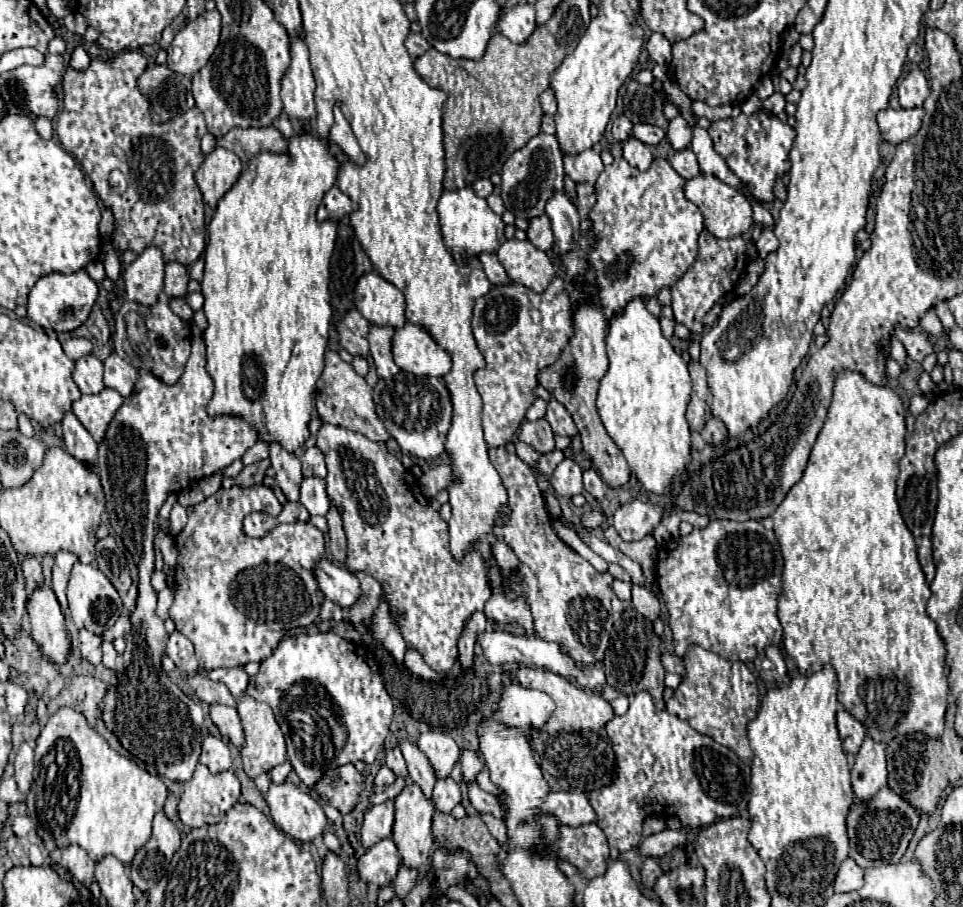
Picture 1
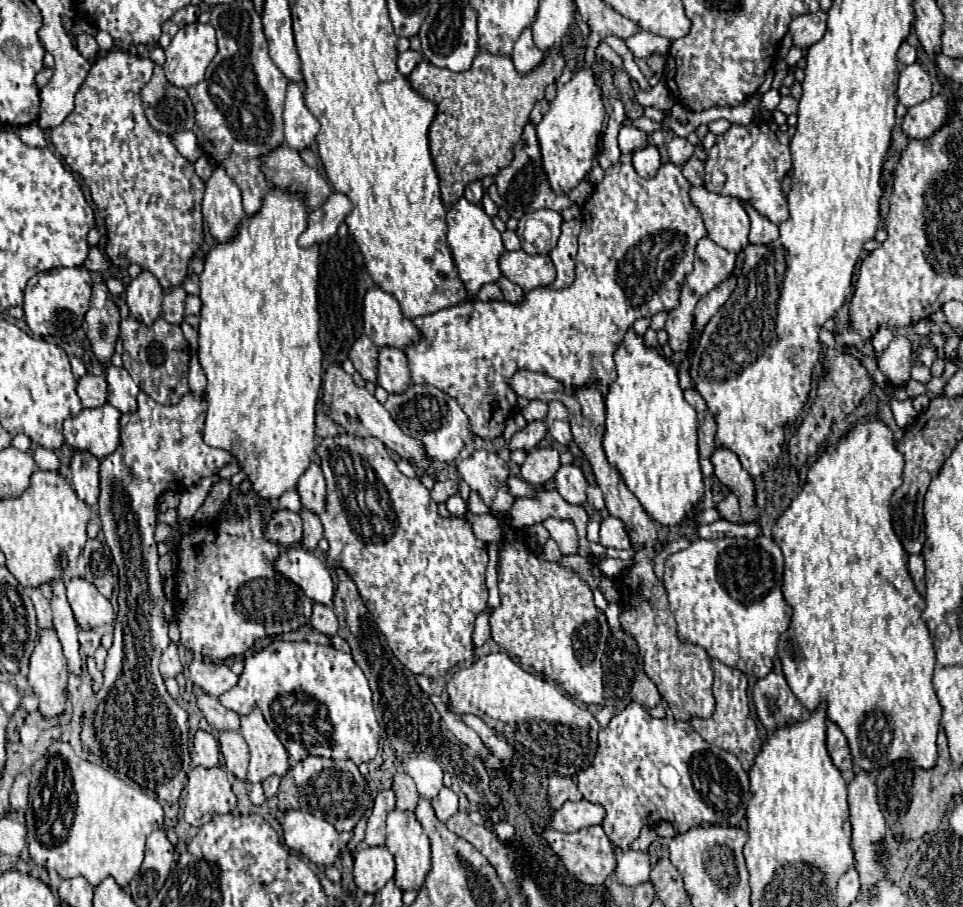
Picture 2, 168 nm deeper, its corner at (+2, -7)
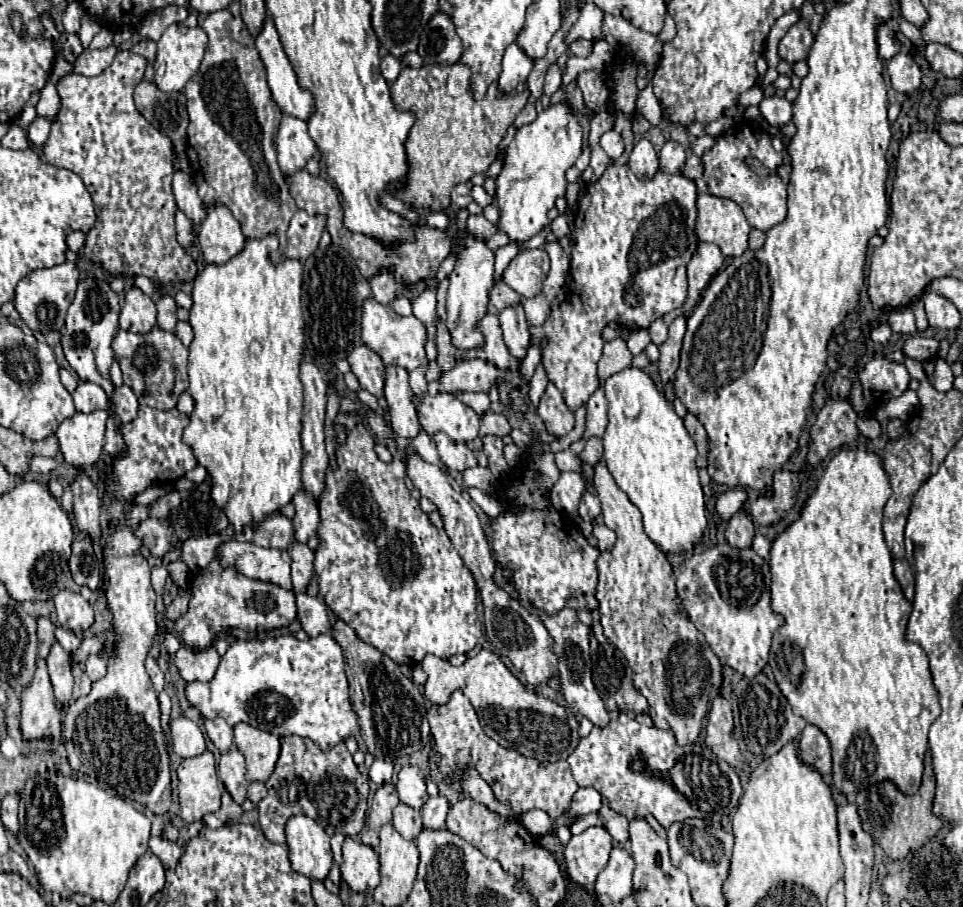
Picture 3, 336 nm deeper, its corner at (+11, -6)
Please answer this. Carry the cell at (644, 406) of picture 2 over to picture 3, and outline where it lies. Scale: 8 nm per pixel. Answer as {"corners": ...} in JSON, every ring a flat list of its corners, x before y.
{"corners":[[626,368,606,380,608,400,608,428,604,432,604,460,616,482,616,486,628,496,628,500,642,512,644,530,648,538,664,554,690,552,706,530,706,506,702,486,698,482,696,446,688,436,682,418,674,412,670,402,658,392,656,384,640,368]]}

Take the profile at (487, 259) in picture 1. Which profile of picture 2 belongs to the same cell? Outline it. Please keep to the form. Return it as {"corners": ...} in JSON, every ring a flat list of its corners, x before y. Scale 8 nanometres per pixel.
{"corners":[[499,277,497,285,499,285,499,289,503,291,503,297,505,297,507,301,511,301,511,303,521,303,521,301,523,301,523,289,521,289,519,285,511,283,507,277]]}

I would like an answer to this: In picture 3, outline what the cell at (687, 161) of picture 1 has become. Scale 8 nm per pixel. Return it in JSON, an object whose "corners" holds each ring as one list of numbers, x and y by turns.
{"corners":[[696,154,688,156,682,174,684,174,686,178,690,178,690,180,698,180,698,178,702,178,702,172,704,172,704,168,702,168,702,160,700,160]]}

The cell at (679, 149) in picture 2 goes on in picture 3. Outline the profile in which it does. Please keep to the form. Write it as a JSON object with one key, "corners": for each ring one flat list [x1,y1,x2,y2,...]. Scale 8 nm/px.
{"corners":[[666,142,660,150,660,170,670,174,680,174,682,164,686,160,686,152,678,142]]}

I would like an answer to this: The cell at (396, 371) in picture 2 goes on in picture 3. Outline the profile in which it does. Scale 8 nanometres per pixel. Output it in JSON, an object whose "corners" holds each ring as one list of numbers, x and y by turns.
{"corners":[[386,366,384,396,392,412,392,428,404,438,416,438,418,414,414,408,414,394,408,384,408,372,398,366]]}

